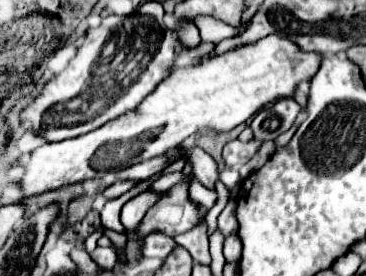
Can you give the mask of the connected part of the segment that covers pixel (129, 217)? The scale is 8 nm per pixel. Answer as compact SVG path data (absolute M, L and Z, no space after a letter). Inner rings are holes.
M143 192L135 198L131 198L125 206L123 206L123 226L125 228L137 228L137 224L143 220L145 212L157 202L161 192Z

